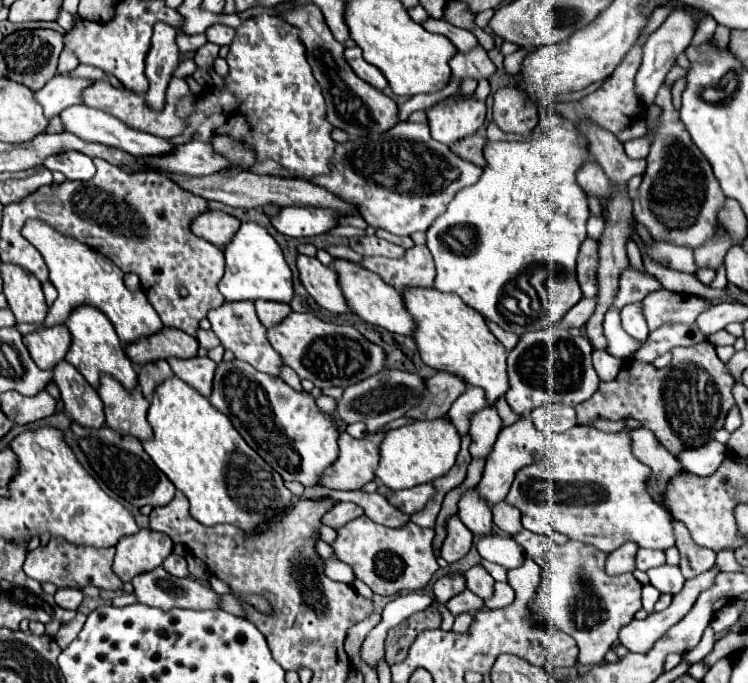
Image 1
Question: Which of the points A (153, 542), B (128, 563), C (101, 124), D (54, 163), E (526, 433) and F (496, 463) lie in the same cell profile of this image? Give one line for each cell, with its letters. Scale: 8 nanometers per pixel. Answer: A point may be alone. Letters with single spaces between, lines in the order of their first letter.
A B
C
D
E F

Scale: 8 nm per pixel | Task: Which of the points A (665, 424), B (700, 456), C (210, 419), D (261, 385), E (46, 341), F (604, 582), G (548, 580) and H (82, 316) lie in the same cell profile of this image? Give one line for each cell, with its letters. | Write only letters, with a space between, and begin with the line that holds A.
A
B
C
D
E
F G
H

